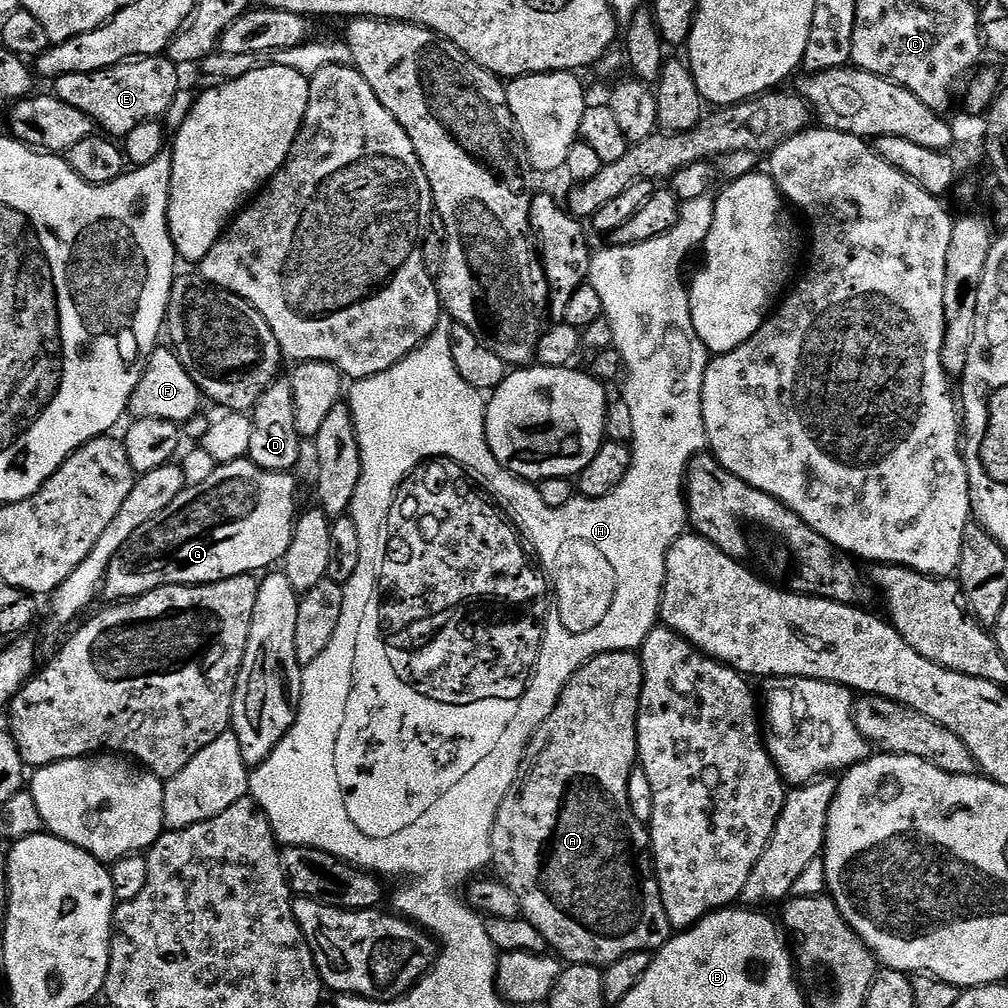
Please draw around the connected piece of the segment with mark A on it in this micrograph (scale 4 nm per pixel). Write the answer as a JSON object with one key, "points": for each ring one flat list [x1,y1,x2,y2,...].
{"points":[[635,651,607,652,601,656,595,656,590,663,582,666,570,678,565,686,563,694,558,698,554,710,546,718,546,722,540,724,540,728,528,744,524,752,524,760,516,775,514,786,502,798,502,806,498,806,498,814,494,818,492,827,492,864,497,868,504,883,518,894,520,911,523,919,542,933,548,940,549,949,557,957,563,958,568,964,595,964,607,966,618,962,618,958,626,958,626,954,635,952,659,952,666,942,672,939,674,929,670,918,666,918,666,906,662,906,662,894,660,883,656,881,656,865,652,859,650,847,649,829,638,818,634,818,634,810,630,810,630,794,628,793,628,779,630,774,638,766,638,726,636,715,640,709,640,695,644,685,644,671,639,655]]}

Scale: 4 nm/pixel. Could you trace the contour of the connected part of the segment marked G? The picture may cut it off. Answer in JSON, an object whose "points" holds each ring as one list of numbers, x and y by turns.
{"points":[[247,458,235,460,229,464,221,464,213,467,213,469,213,472,201,484,196,484,193,488,192,485,185,487,184,492,178,494,178,498,174,498,174,502,170,502,170,506,166,506,166,510,162,510,159,514,154,514,154,518,150,518,150,522,145,522,142,526,138,526,138,530,134,530,134,534,130,534,130,542,126,542,126,546,122,546,122,550,118,550,118,554,114,554,114,562,110,562,102,589,103,599,108,599,108,602,133,600,136,596,141,596,150,590,161,588,167,584,213,584,219,580,229,580,235,576,260,574,283,561,286,550,292,541,292,531,296,528,298,515,295,475,286,472,262,470,257,464,252,463]]}

